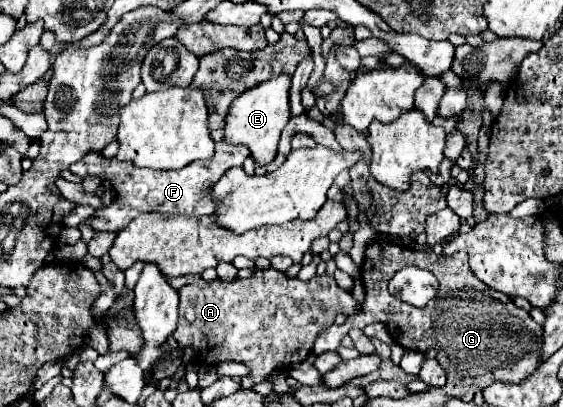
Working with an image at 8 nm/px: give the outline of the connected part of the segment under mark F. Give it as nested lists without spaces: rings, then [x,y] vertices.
[[[223,141],[217,143],[215,157],[211,161],[195,161],[193,165],[187,165],[181,171],[153,171],[153,169],[139,169],[131,165],[131,161],[117,161],[117,159],[105,159],[99,153],[87,153],[81,161],[71,165],[71,173],[79,177],[99,177],[101,181],[109,181],[117,199],[111,203],[111,207],[95,209],[91,217],[85,219],[85,223],[93,231],[113,231],[119,233],[131,223],[131,209],[139,213],[157,211],[163,215],[209,215],[215,209],[215,201],[211,201],[211,187],[221,179],[221,175],[237,165],[243,165],[249,151],[243,145],[227,145]]]

